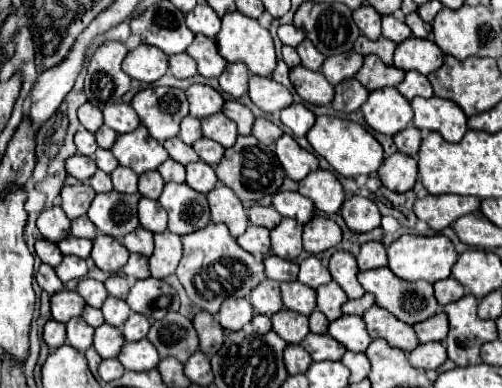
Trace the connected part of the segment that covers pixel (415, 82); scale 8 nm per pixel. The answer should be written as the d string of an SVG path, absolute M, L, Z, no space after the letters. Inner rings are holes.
M407 71L405 79L397 85L399 93L405 95L409 101L413 97L433 97L433 89L431 89L431 83L429 79L423 75L423 73L417 73L417 71Z

